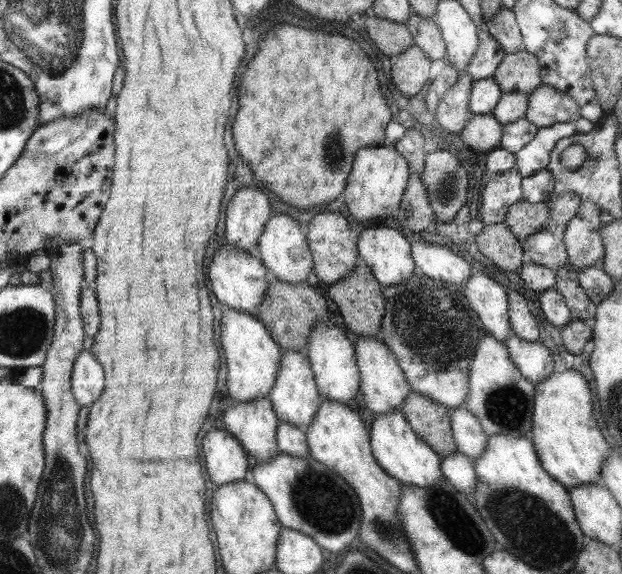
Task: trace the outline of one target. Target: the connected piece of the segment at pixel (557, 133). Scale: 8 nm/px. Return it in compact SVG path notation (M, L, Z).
M573 122L554 123L547 127L538 127L535 138L513 154L515 168L520 177L528 177L543 171L548 164L548 156L550 156L550 150L554 148L556 140L572 136L576 132Z

